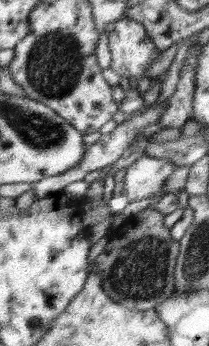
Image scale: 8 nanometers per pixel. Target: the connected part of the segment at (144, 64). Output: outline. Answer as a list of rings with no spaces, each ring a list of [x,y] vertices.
[[[123,18],[115,23],[115,30],[105,36],[111,52],[110,68],[121,75],[121,77],[136,77],[141,79],[145,77],[145,71],[149,65],[157,59],[157,55],[162,51],[155,48],[151,37],[147,34],[146,29],[137,20],[127,20]]]

